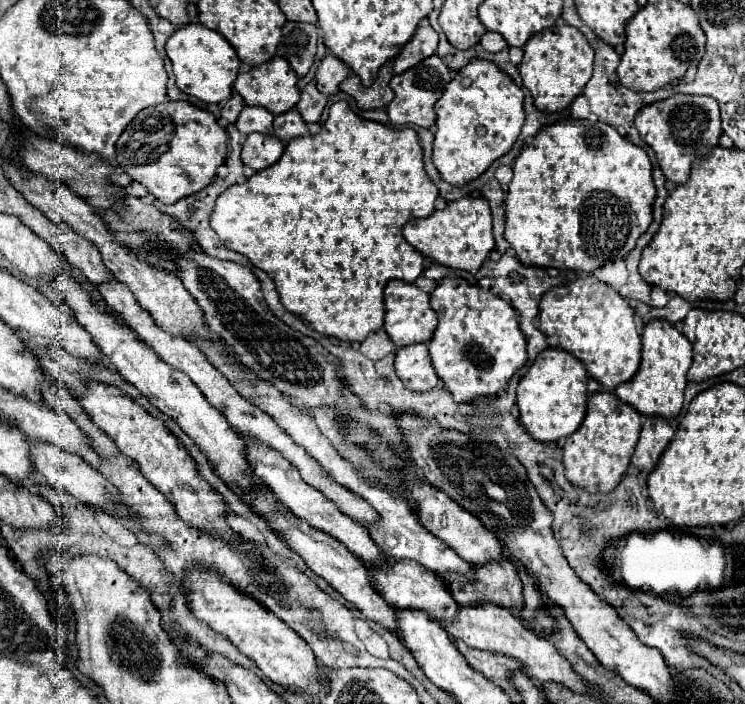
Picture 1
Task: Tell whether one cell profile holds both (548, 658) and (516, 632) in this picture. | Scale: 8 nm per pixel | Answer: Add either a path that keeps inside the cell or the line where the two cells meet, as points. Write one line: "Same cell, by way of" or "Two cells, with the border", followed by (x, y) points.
Same cell, by way of (529, 638)

